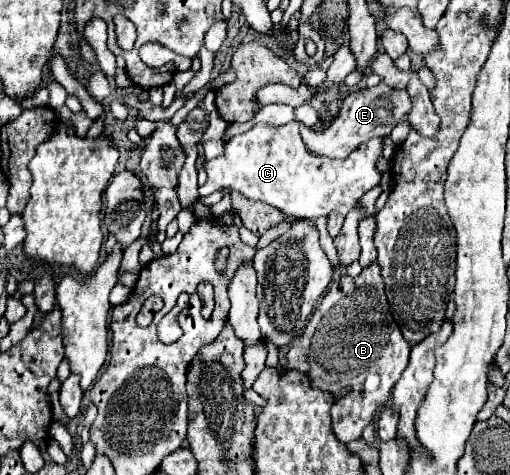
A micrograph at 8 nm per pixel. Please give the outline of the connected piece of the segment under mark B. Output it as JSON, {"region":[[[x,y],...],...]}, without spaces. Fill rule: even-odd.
{"region":[[[372,264],[362,270],[358,278],[342,276],[338,282],[332,282],[326,296],[322,298],[316,312],[312,312],[304,334],[296,338],[286,354],[286,370],[298,370],[310,378],[312,388],[330,392],[334,396],[332,404],[332,430],[340,442],[350,442],[362,438],[362,430],[378,420],[380,408],[386,406],[396,380],[408,366],[410,344],[404,340],[398,324],[392,318],[392,312],[384,294],[384,280],[380,276],[378,264]]]}

